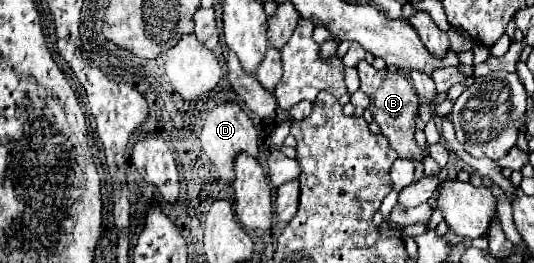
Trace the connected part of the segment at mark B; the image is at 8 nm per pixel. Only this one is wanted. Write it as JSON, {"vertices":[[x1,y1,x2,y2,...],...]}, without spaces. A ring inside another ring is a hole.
{"vertices":[[361,61,357,65,359,79,361,79,361,91,365,91,371,97,371,113,373,119,381,125,381,133,389,139,389,145,399,153,399,157,405,159,423,159,421,149,417,147,413,133,415,133,415,113,419,107,419,97,409,83,409,79,395,71,395,69,375,69,367,61]]}

